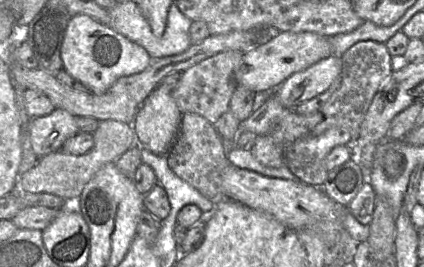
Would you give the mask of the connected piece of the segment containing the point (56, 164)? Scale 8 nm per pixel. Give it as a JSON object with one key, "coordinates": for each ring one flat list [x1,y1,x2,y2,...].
{"coordinates":[[114,119,99,121,93,132,94,146,85,154,72,155,62,150,40,157,35,166,21,174,18,187,30,193,50,193,74,202,79,198,85,185,105,164,116,160,135,144,135,132,132,124]]}

